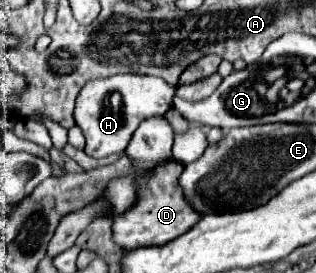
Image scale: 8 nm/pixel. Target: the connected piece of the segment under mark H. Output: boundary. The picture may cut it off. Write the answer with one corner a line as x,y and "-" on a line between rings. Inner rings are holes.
117,74
87,82
79,92
75,106
75,124
87,138
85,152
91,158
105,158
113,152
123,152
143,118
149,118
151,114
165,114
171,108
173,96
175,88
167,86
161,78
155,76

